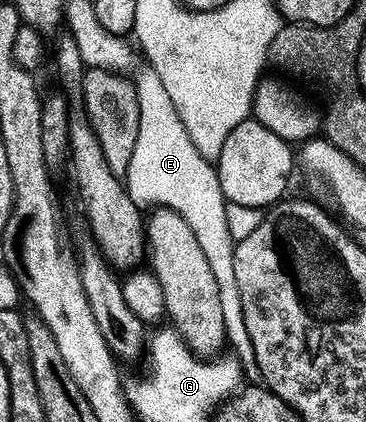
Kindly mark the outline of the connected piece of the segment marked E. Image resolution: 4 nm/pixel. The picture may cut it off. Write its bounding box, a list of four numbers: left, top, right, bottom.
[123,66,264,386]

